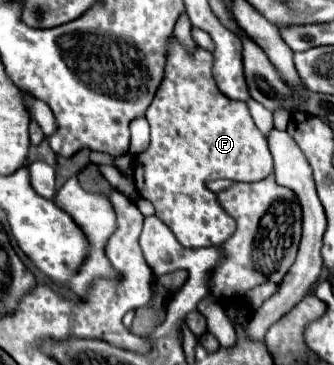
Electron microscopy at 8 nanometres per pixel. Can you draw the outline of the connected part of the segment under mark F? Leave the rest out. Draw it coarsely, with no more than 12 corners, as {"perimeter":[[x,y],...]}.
{"perimeter":[[169,39],[134,182],[188,248],[236,230],[208,182],[266,176],[212,52]]}

